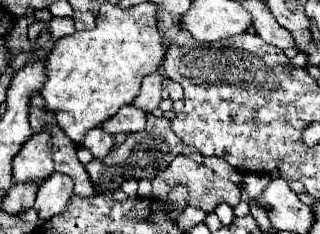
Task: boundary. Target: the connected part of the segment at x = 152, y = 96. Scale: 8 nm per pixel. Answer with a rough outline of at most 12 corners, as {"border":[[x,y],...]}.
{"border":[[162,70],[144,78],[134,106],[146,112],[162,100]]}

